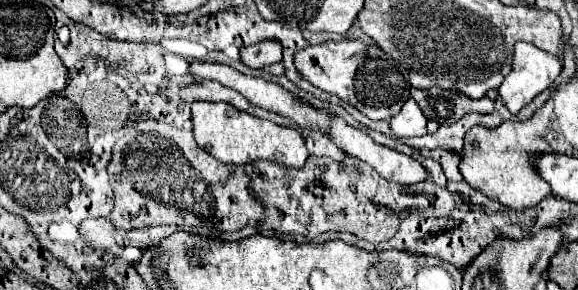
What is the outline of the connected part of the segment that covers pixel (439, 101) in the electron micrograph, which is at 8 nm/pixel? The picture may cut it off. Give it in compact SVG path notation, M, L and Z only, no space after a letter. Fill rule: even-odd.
M412 89L412 97L424 115L440 125L452 125L468 113L492 113L494 101L488 97L470 99L464 93L444 89Z

